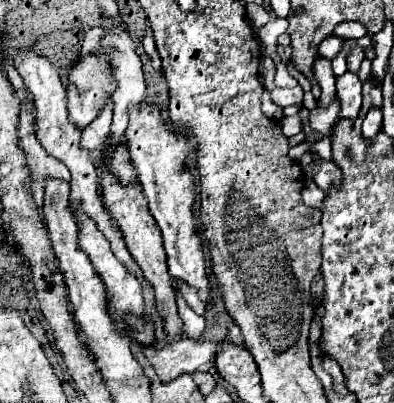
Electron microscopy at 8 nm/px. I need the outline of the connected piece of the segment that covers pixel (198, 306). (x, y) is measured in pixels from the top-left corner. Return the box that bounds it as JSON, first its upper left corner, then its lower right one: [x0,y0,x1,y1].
[172,280,206,314]

